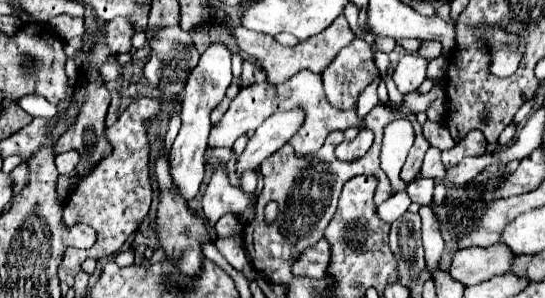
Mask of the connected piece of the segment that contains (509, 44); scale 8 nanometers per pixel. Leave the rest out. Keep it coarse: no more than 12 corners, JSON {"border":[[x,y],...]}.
{"border":[[498,27],[478,37],[490,45],[490,71],[508,77],[524,55],[524,39]]}

